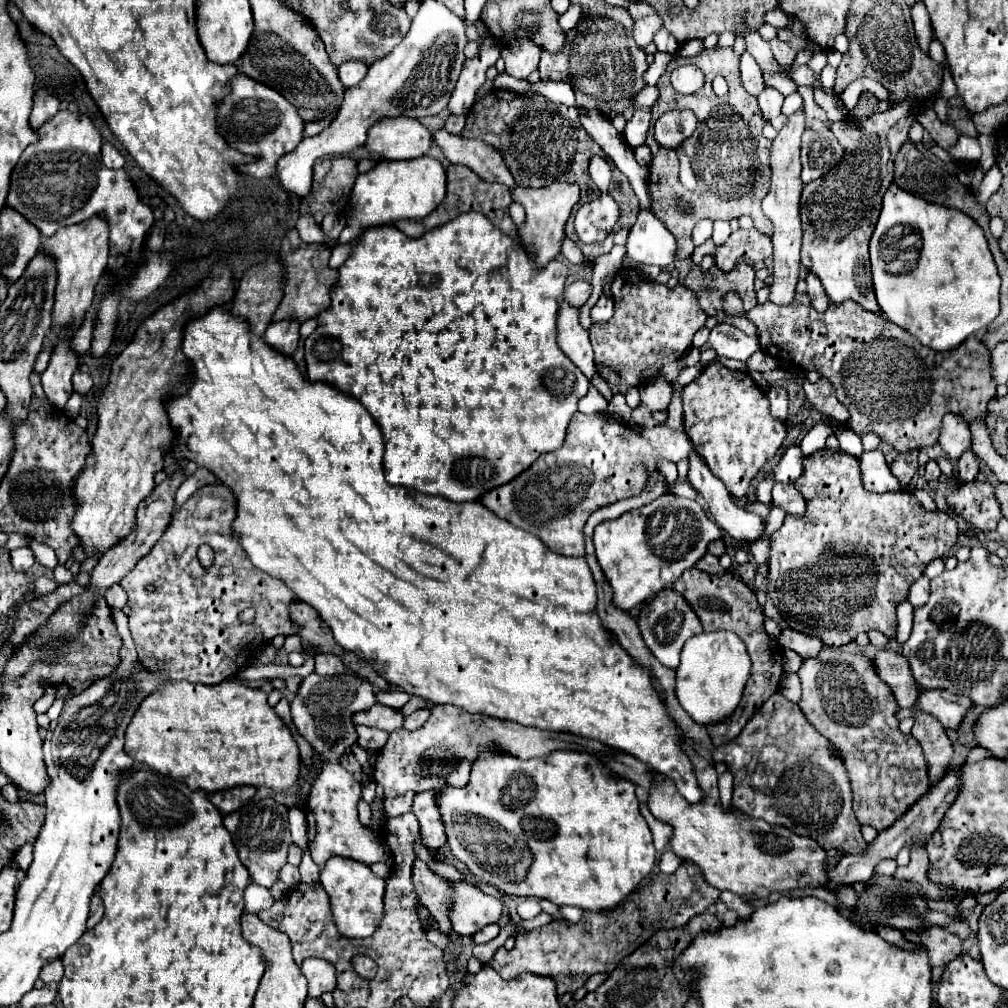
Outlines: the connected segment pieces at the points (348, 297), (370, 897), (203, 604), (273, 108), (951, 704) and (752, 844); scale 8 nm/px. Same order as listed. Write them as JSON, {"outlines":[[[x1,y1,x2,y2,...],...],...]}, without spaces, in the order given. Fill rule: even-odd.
{"outlines":[[[469,212,465,216,457,216,449,220,421,238,407,238,401,230,391,224,373,226,363,230,353,246,349,258,339,266,339,278,331,288,331,308,317,316,317,330,305,338,305,362,307,362,307,378,311,382,327,382,343,394,355,396,379,424,385,440,385,478,389,484,413,488,421,494,443,496,453,502,471,502,481,494,511,482,525,468,529,468,539,454,553,452,561,448,565,440,565,430,571,416,577,412,577,402,587,394,589,382,577,370,577,366,561,352,557,346,557,310,559,298,563,296,567,266,563,262,549,262,545,268,533,264,521,244,511,242,499,228,493,228,487,216,479,212]],[[337,856,321,868,321,886,329,894,333,918,341,934,349,938,367,938,379,928,383,920,385,880,377,878,367,864]],[[215,482,203,486,179,510,173,512,173,518,157,544,159,548,153,548,147,556,143,556,121,580,121,586,129,596,131,636,135,640,137,656,147,670,169,676,171,680,219,684,235,676,239,668,257,654,261,644,271,642,271,638,279,634,293,636,299,632,299,624,295,624,289,616,289,606,299,602,297,594,293,594,281,580,271,578,251,564,233,534,235,514,235,496,225,484],[201,544,209,544,215,552,215,560,209,568,203,568,197,558,197,548],[147,586,153,586,155,590,147,592],[245,608,255,608,257,612,251,624,239,620,239,612]],[[237,74,231,80,229,96,217,100,215,108,217,130,221,130,225,142,239,152,251,154,255,158,249,164,241,164,241,176,259,180,273,176,277,160,293,152,303,140,303,120,299,118,293,104,289,104,279,92,273,92,273,88,257,84,257,80,249,80,249,76]],[[921,690,921,696,915,708,899,709,896,717,899,720,905,720,917,710,923,710,923,712,933,714,945,728,957,730,971,706,973,702,965,696,957,696,945,690]],[[681,744,681,750,689,756,689,760,693,762,693,770,699,782,699,788,705,792,705,800,697,802,697,804,689,804,675,788,675,782,669,780,667,776,653,772,653,784,649,788,649,810,653,812,653,816,665,824,669,824,673,828,673,836,669,838,669,846,671,850,681,858,681,860,691,860,695,862,705,880,715,886,717,890,731,890,739,896,745,894,755,894,757,898,767,898,771,892,787,892,787,890,795,890,795,888,821,888,821,884,825,884,825,850,811,838,807,836,797,836,795,832,789,832,789,828,779,828,767,824,765,820,753,820,745,814,741,814,737,808,729,806,731,812,723,812,725,808,721,806,719,800,719,788,717,788,717,772,713,768,713,764,701,756,701,752,691,746,691,744]]]}

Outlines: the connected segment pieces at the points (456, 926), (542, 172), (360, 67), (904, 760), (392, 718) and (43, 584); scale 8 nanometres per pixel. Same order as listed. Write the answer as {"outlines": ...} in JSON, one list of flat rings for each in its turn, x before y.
{"outlines":[[[453,884,455,904,449,912,453,932,459,936,471,936,481,928,499,922,503,904,501,900,483,894,471,884]],[[491,90,485,98,489,98,487,106,483,106,483,100,477,100,469,110,461,136,469,140,483,140,495,146,503,154,507,168,521,186,541,188,551,180,583,182,591,156,603,156,603,150,587,134,583,134,585,140,579,138,581,122,579,112,573,106,569,108,565,104,549,102,539,94,521,96,509,90]],[[347,62,347,64,341,64,341,66,337,68,337,72,339,72,341,82,343,82,347,88,351,88,351,86,357,86,357,84,365,78,367,66,365,66,363,62]],[[823,648,823,650,819,652,819,656,815,656,815,658,805,658,797,674,799,674,799,678,801,678,801,690,803,690,803,692,801,692,801,700,799,700,799,708,801,708,803,714,809,718,809,722,811,722,827,740,831,740,833,746,839,748,841,758,843,758,845,768,847,768,847,774,849,774,849,778,851,778,851,788,853,788,853,812,855,812,857,820,863,822,863,824,873,826,873,828,879,830,879,832,885,830,885,828,889,828,889,826,893,826,923,794,927,794,929,774,927,774,925,756,923,756,921,746,917,744,917,740,915,740,911,734,903,734,903,732,899,730,899,720,895,718,895,710,897,710,899,706,897,706,897,702,895,702,895,698,893,698,891,688,877,676,877,672,875,672,875,668,873,668,873,662,871,662,865,654,849,654,849,652,831,650,831,648]],[[375,704,373,708,365,710,365,712,355,712,353,714,353,724,361,724,361,726,373,726,373,728,381,728,387,732,393,732,397,728,403,726,403,716,383,704]],[[39,576,39,578,33,580,31,594,33,594,33,598,43,598,43,596,51,594,55,588,57,588,57,584,55,584,53,578,49,578,49,576]]]}

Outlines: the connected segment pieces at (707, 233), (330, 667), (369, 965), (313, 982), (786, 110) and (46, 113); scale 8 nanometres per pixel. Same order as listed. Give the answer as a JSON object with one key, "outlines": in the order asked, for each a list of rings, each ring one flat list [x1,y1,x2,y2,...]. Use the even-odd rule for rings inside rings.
{"outlines":[[[701,220,701,222,697,222,695,228,693,228,693,234,691,234,693,244,695,244,695,246,701,246,705,240,711,238,711,232,713,232,713,222,711,222,711,220]],[[317,654,315,656,315,672,321,676,341,674,341,672,345,672,345,666,343,666,341,658,337,658,333,654]],[[367,956,353,958,353,966,355,966,355,972,359,976,363,976,363,978,373,978,375,972,377,972,377,964,371,958,367,958]],[[309,958,301,964,301,972,309,982,309,996,317,998,323,992,333,992,337,986,337,978,333,972,333,964,321,958]],[[798,92,790,94,784,100,782,106,782,114,789,117,791,114,795,113,797,110,804,106,802,97]],[[37,90,35,92,35,102,33,102,33,112,29,118,29,124,33,130,37,130,45,120,53,118,59,110,59,98,49,94,47,90]]]}

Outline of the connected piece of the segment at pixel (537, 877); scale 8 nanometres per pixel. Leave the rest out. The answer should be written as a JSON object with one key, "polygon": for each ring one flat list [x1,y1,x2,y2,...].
{"polygon":[[487,748,481,752,479,760,473,764,471,770,471,780,467,786,463,788,451,788,445,786,439,790,439,812,447,830,447,844,453,852,455,858,459,858,463,864,467,864,467,868,471,870,471,874,487,884,493,884,497,890,511,894,511,896,537,896,537,898,545,898,551,900,557,906,577,906,581,910,591,910,591,912,613,912,617,908,617,904,629,896,639,882,649,876,649,872,655,866,655,846,653,846,653,838,649,832,649,826,645,822,645,818,639,812,639,800,635,798,635,786,633,782,613,774,611,770,605,770,605,766,591,754,585,752,553,752,553,756,549,756,549,760,515,760,509,754,501,754,497,756,495,750,487,752]]}

